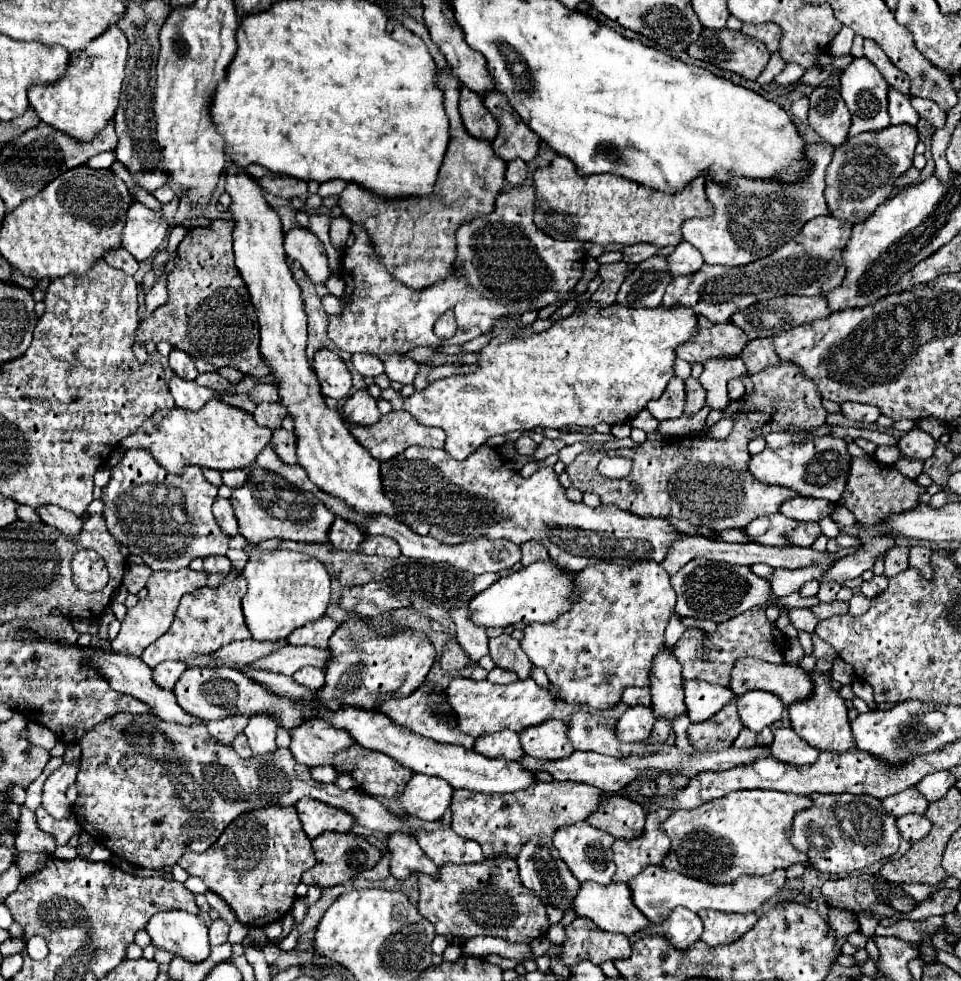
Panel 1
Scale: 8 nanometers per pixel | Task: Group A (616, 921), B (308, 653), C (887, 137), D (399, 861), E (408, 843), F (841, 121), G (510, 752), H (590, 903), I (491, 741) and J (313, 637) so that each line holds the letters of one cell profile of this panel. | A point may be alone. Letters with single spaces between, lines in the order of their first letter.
A H
B
C
D E
F
G I
J

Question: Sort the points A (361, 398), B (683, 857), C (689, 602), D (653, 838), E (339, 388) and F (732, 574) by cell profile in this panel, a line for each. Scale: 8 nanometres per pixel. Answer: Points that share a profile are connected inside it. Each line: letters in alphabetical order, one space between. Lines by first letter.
A
B
C F
D
E

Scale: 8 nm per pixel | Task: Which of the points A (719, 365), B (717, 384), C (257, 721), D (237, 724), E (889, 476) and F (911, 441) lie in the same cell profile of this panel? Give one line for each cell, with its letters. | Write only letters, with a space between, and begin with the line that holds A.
A B
C
D
E
F

